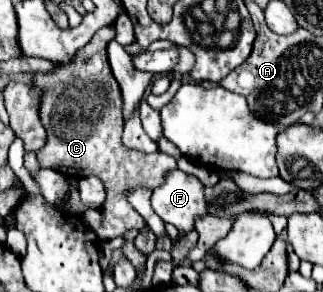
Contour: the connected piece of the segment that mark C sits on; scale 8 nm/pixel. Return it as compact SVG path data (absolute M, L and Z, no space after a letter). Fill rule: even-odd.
M108 25L92 37L92 41L82 47L70 65L56 67L52 73L34 75L30 85L42 91L40 99L40 121L48 133L46 145L36 153L42 167L56 169L66 177L86 177L96 175L106 187L106 201L102 205L102 225L96 231L100 239L122 237L130 229L146 227L142 215L126 201L126 195L138 185L148 187L150 191L160 185L170 169L176 169L176 159L182 153L166 139L158 139L158 149L152 155L128 151L122 145L122 108L120 87L112 77L108 63L94 63L94 55L106 55L108 41L114 39L114 27Z

